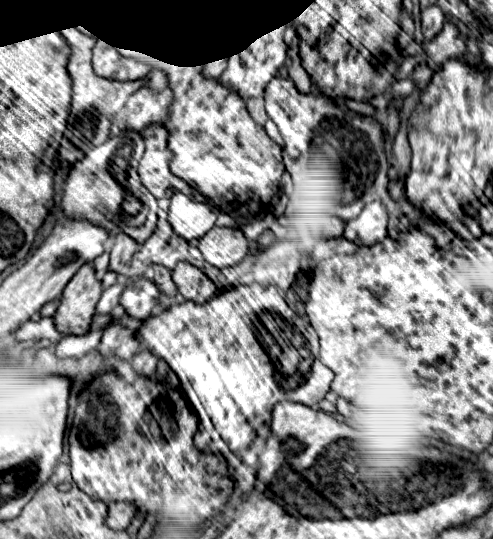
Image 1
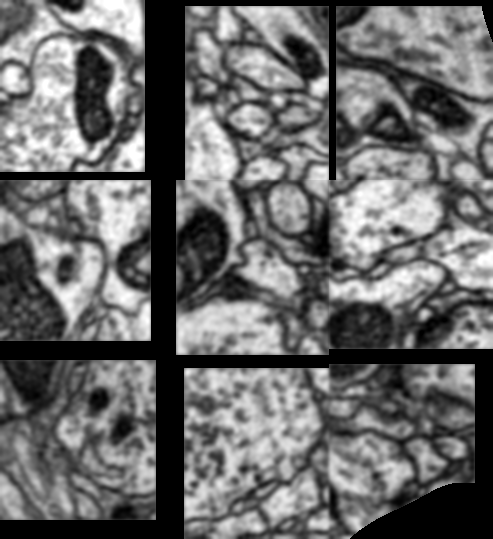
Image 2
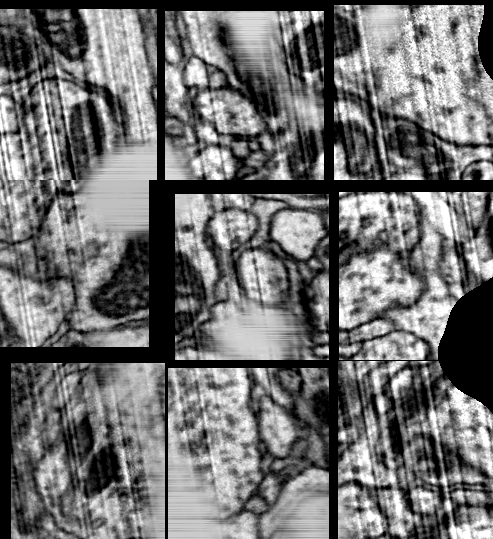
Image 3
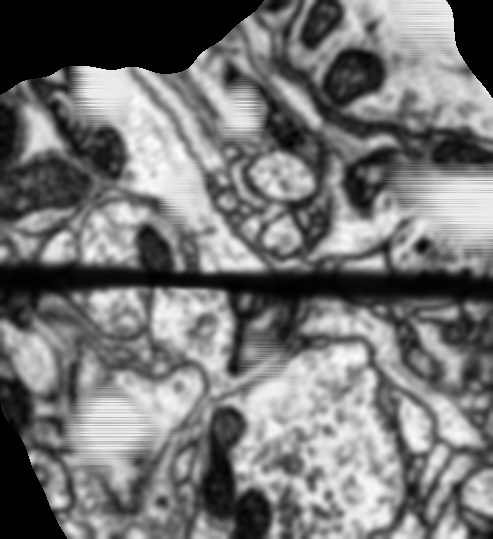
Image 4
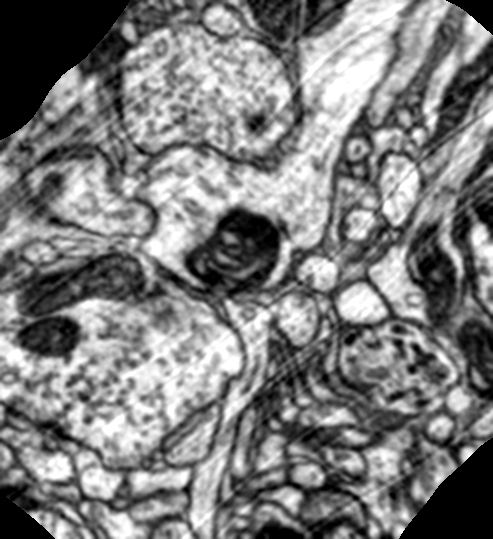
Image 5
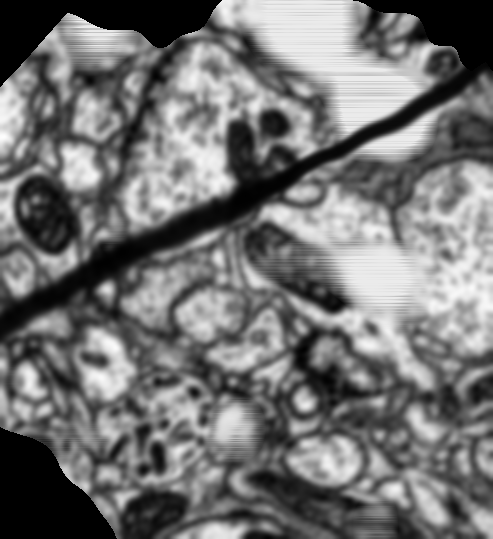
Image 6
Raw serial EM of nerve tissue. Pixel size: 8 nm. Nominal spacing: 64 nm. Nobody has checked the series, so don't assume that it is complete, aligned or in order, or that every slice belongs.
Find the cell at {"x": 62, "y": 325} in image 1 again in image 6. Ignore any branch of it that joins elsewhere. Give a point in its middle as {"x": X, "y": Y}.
{"x": 327, "y": 461}

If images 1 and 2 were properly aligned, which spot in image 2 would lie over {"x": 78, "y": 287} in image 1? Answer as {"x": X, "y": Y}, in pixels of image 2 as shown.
{"x": 273, "y": 72}

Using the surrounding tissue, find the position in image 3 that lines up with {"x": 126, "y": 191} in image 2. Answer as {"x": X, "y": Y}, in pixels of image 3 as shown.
{"x": 100, "y": 234}

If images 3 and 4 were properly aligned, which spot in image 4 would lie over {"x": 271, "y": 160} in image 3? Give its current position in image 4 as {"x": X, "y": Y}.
{"x": 332, "y": 215}

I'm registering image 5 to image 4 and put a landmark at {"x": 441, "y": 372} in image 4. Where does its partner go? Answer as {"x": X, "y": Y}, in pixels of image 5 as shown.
{"x": 246, "y": 437}

